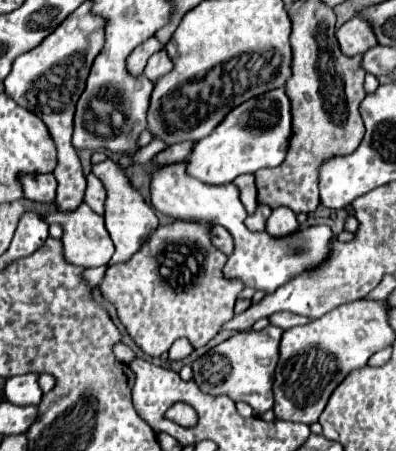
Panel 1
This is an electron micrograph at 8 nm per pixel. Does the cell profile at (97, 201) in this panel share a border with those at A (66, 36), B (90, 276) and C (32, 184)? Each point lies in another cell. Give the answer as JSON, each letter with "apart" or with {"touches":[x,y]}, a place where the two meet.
{"A":{"touches":[85,189]},"B":"apart","C":"apart"}

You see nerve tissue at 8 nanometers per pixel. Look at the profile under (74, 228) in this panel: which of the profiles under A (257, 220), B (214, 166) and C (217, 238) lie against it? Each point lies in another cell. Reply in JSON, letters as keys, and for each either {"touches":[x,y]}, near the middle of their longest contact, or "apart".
{"A":"apart","B":"apart","C":"apart"}

